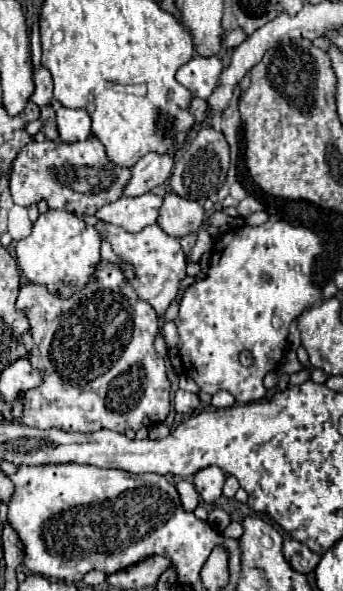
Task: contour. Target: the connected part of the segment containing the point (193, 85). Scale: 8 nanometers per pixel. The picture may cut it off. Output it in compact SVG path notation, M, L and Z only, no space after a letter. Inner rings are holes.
M196 55L186 65L182 65L178 69L176 79L186 89L190 89L194 97L208 99L212 95L212 91L218 87L218 79L220 79L222 69L224 69L224 65L218 55L212 55L212 57Z

